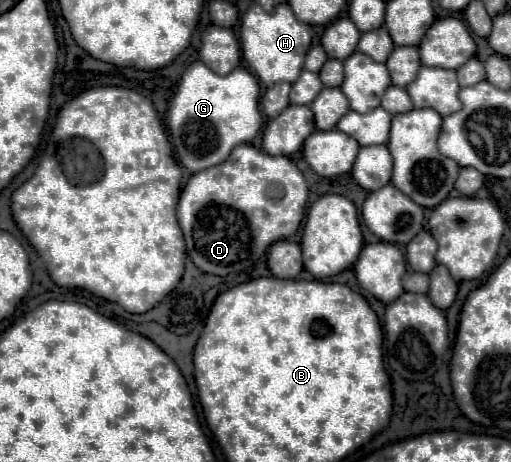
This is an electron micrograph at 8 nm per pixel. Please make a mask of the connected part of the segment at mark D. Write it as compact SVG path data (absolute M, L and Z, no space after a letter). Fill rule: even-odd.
M240 144L232 150L230 158L226 162L222 162L220 166L212 166L208 170L194 174L180 194L178 222L184 232L188 256L202 272L208 272L208 274L226 276L232 272L242 272L242 270L250 268L266 252L266 248L270 244L274 244L282 238L290 238L298 230L298 226L304 218L306 200L308 200L306 180L290 158L268 156L262 150L254 148L252 144ZM268 188L276 188L282 194L282 198L270 200L266 196Z

